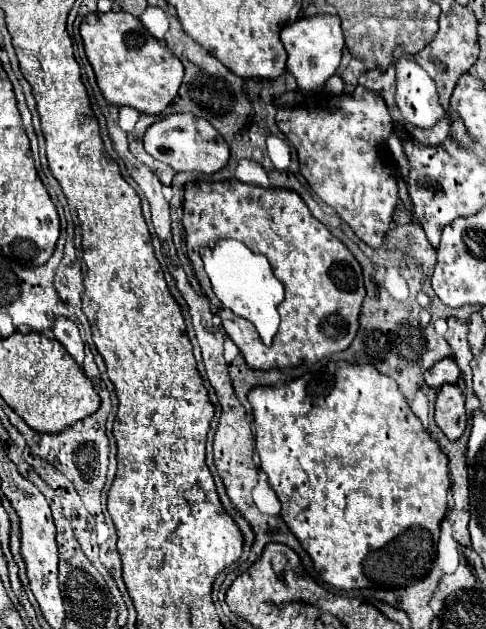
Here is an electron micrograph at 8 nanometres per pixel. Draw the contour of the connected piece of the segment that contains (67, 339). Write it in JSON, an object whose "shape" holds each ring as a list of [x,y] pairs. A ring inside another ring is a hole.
{"shape":[[[58,318],[54,322],[54,328],[52,328],[56,340],[66,348],[66,352],[76,360],[78,366],[82,366],[84,362],[84,342],[80,338],[80,330],[78,326],[72,322],[72,320],[66,320],[66,318]]]}

